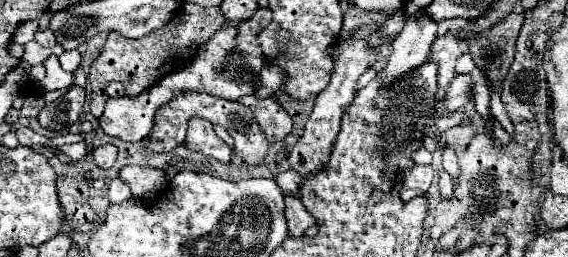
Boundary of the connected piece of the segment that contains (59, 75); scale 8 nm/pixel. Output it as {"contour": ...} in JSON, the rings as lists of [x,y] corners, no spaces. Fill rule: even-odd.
{"contour":[[[51,54],[51,56],[45,60],[43,66],[45,66],[47,74],[45,74],[45,78],[39,82],[41,92],[49,92],[49,90],[55,90],[55,88],[69,88],[69,86],[73,86],[75,74],[73,74],[73,72],[65,72],[65,70],[61,68],[57,56]]]}

